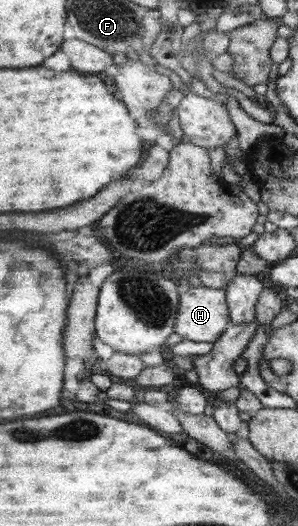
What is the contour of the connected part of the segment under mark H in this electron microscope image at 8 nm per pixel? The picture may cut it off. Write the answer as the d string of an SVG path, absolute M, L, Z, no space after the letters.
M202 285L180 295L176 333L183 339L215 345L231 325L225 290Z

